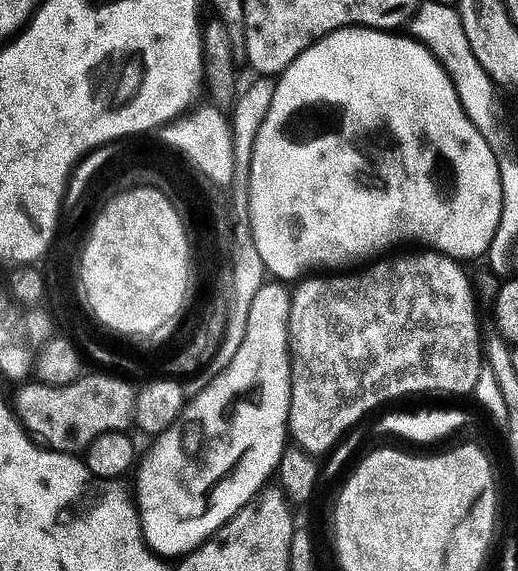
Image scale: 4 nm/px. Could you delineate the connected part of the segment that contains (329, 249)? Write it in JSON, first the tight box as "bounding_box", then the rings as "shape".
{"bounding_box":[250,26,502,282],"shape":[[[359,26],[341,28],[314,41],[277,81],[278,89],[271,109],[255,140],[250,178],[250,232],[267,273],[275,281],[298,282],[319,270],[354,270],[401,249],[398,248],[401,244],[414,244],[410,246],[440,252],[459,262],[474,260],[477,256],[485,257],[489,253],[493,238],[500,230],[502,208],[501,167],[497,154],[476,126],[470,127],[469,121],[465,120],[462,114],[464,106],[460,100],[455,100],[456,86],[437,57],[418,39],[402,35],[406,34]]]}

